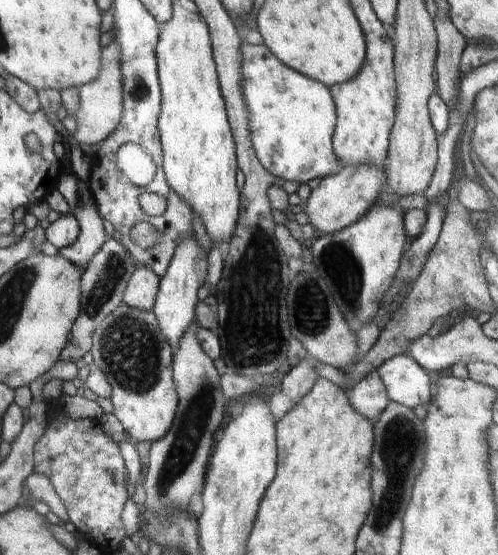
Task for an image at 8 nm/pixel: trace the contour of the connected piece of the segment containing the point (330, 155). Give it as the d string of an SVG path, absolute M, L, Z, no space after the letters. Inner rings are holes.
M242 44L242 59L251 136L263 167L283 181L297 183L331 175L339 157L333 147L337 104L330 88L287 67L266 44Z

